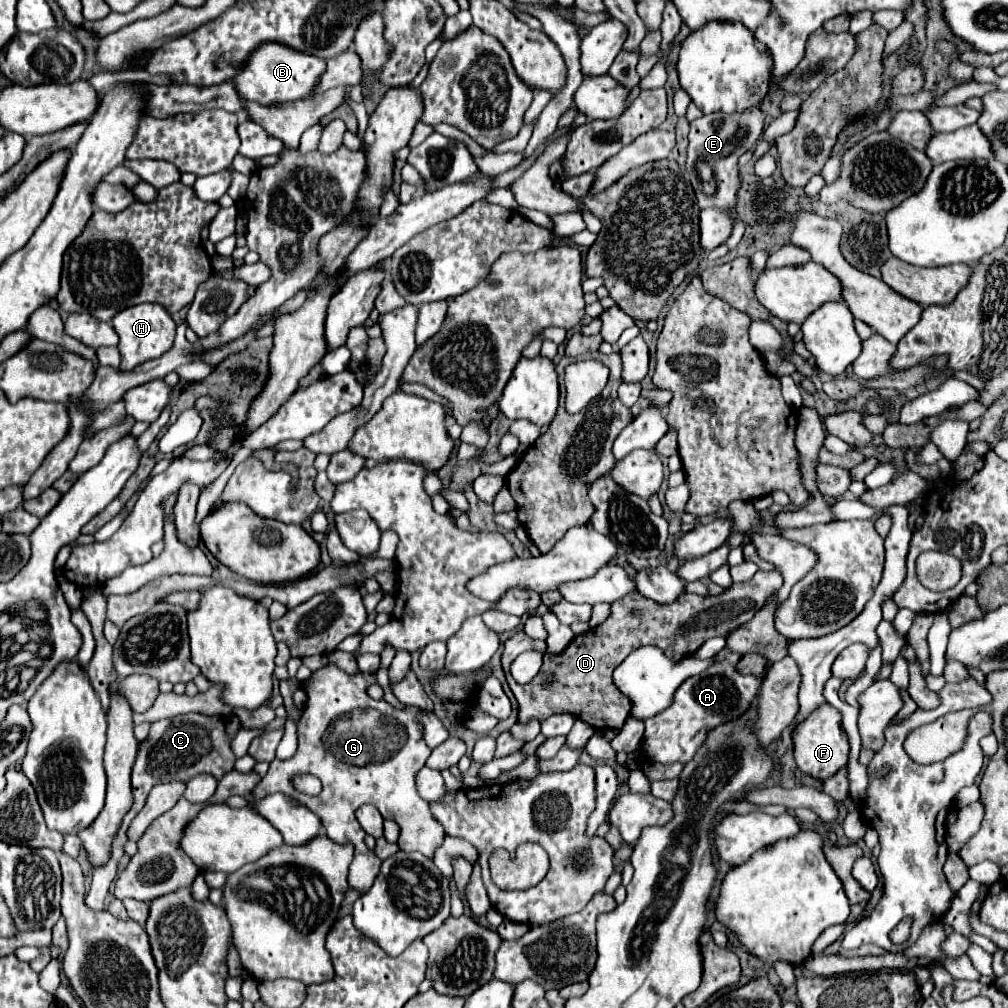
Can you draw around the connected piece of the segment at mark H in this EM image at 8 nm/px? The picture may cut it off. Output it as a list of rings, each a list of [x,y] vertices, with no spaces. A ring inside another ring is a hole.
[[[137,304],[117,312],[117,316],[113,316],[113,328],[119,336],[119,352],[123,358],[121,370],[133,370],[137,364],[143,364],[145,360],[155,360],[157,356],[163,356],[173,346],[177,326],[163,306]]]

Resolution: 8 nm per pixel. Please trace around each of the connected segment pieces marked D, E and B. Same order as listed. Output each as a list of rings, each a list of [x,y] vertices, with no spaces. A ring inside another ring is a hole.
[[[757,572],[745,584],[733,584],[721,596],[697,596],[683,594],[671,604],[657,604],[649,598],[643,598],[639,592],[629,592],[621,600],[611,604],[611,616],[599,624],[597,628],[575,636],[573,642],[557,656],[546,652],[546,642],[531,640],[525,632],[517,632],[505,642],[503,650],[503,670],[507,676],[507,684],[517,698],[519,704],[519,722],[527,722],[531,718],[545,720],[551,714],[573,714],[575,718],[587,722],[593,728],[621,728],[631,714],[631,700],[613,684],[613,670],[629,656],[629,652],[641,646],[659,646],[665,656],[671,660],[683,660],[693,654],[705,640],[715,636],[725,636],[727,630],[733,630],[739,624],[749,622],[767,600],[779,592],[783,586],[781,574],[773,572]],[[537,650],[544,655],[539,673],[527,684],[517,684],[511,678],[509,666],[513,656],[521,652]]]
[[[761,106],[749,108],[741,114],[723,114],[719,120],[715,120],[715,114],[707,114],[699,120],[691,122],[685,176],[695,190],[697,204],[699,204],[701,210],[719,208],[719,210],[727,212],[729,218],[733,220],[733,232],[725,242],[729,252],[737,248],[737,244],[741,242],[743,232],[745,232],[745,224],[741,222],[741,218],[735,210],[737,192],[739,192],[739,186],[741,186],[737,160],[739,160],[741,154],[745,154],[747,150],[751,150],[757,144],[757,140],[763,134],[763,128],[765,128],[765,112],[763,112]]]
[[[263,44],[249,56],[247,66],[233,82],[245,100],[257,100],[257,104],[287,104],[313,98],[321,72],[325,72],[325,60],[317,56],[295,52],[283,44]]]

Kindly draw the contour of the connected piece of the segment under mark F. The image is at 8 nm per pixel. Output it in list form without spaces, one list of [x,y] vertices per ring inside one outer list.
[[[821,704],[821,708],[817,708],[817,712],[813,712],[813,716],[809,716],[809,720],[805,720],[805,724],[801,724],[801,728],[791,734],[791,738],[795,762],[799,770],[811,778],[825,780],[847,764],[849,740],[841,724],[841,712],[831,704]]]

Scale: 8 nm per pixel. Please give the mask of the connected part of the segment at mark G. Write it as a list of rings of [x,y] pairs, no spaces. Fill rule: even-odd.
[[[327,664],[313,674],[313,686],[307,688],[307,702],[297,724],[299,750],[289,760],[273,760],[269,772],[255,788],[253,798],[263,798],[273,792],[283,792],[293,800],[305,804],[321,818],[325,834],[337,842],[351,842],[355,846],[355,858],[349,866],[349,886],[365,894],[377,872],[379,858],[369,854],[365,846],[365,832],[355,818],[355,810],[363,804],[375,806],[383,818],[391,818],[401,828],[401,850],[421,852],[433,858],[435,848],[443,842],[443,828],[431,818],[429,804],[417,794],[415,774],[425,766],[431,748],[421,736],[421,728],[415,722],[415,710],[395,710],[383,700],[367,696],[367,684],[373,684],[373,674],[347,676],[343,670]],[[379,724],[383,724],[383,740],[379,740]],[[299,774],[313,774],[321,780],[323,790],[317,796],[307,796],[293,788],[293,778]]]

